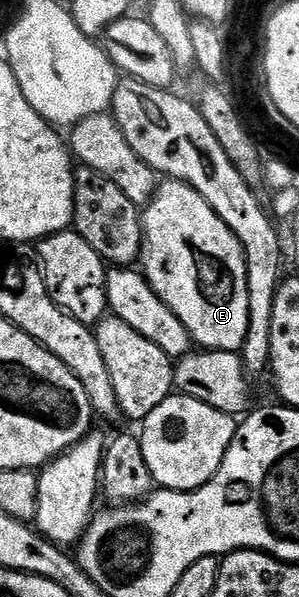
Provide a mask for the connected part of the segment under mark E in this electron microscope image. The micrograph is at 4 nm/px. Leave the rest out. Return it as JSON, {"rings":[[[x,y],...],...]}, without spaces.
{"rings":[[[165,178],[159,184],[147,207],[142,211],[144,224],[144,249],[139,262],[144,263],[142,274],[154,289],[157,297],[186,325],[193,344],[209,351],[239,352],[246,341],[246,329],[250,317],[250,297],[246,289],[246,261],[244,250],[230,233],[226,221],[210,209],[210,205],[190,185],[177,179]]]}

